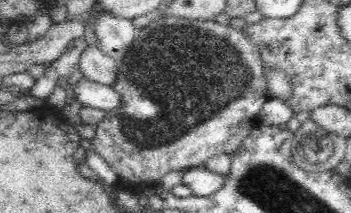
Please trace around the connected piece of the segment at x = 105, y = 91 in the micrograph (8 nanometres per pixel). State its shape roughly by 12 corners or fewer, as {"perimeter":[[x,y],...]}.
{"perimeter":[[85,78],[71,86],[82,107],[108,112],[121,96]]}

